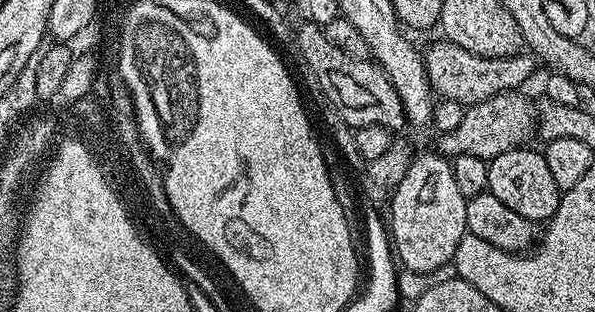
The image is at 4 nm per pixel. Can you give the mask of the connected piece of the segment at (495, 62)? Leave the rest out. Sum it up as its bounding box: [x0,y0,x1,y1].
[423,39,534,106]

